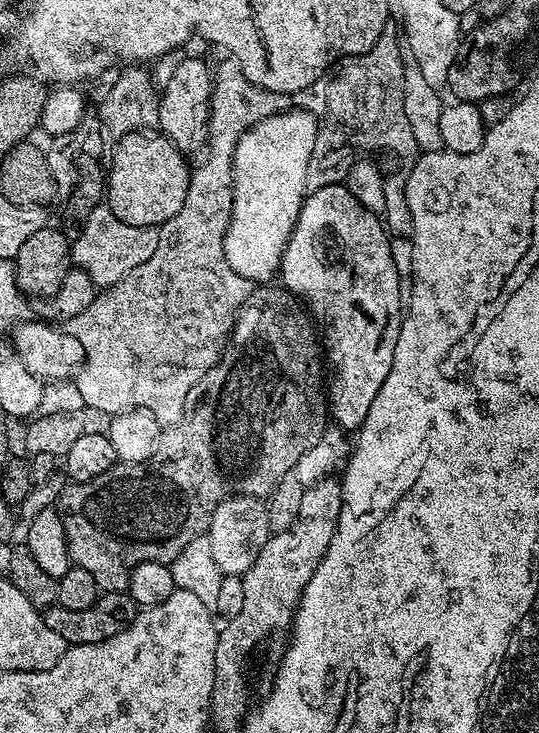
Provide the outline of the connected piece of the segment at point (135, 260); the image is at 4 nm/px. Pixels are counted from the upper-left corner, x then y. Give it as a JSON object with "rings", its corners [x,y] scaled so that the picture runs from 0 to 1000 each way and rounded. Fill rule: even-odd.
{"rings":[[[193,276],[167,286],[167,297],[152,302],[147,311],[148,318],[143,319],[141,327],[137,322],[132,329],[135,362],[161,374],[186,396],[219,386],[226,378],[241,374],[241,368],[263,363],[263,357],[271,357],[271,352],[286,347],[297,323],[295,311],[267,311],[260,306],[234,308],[234,303],[213,295]]]}

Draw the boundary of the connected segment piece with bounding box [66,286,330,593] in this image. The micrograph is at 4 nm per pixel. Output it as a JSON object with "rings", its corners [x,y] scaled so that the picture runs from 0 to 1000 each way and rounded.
{"rings":[[[525,390],[505,392],[469,392],[460,413],[453,416],[449,424],[440,430],[438,446],[430,449],[427,468],[416,484],[364,523],[360,532],[353,532],[353,538],[345,538],[340,573],[351,587],[347,608],[356,611],[353,619],[356,619],[356,638],[360,641],[356,644],[334,644],[334,649],[341,649],[341,652],[308,652],[308,655],[293,652],[293,663],[289,663],[289,652],[286,652],[282,660],[275,660],[275,652],[267,652],[267,647],[263,647],[256,652],[260,658],[252,655],[252,668],[249,668],[249,649],[245,649],[245,668],[237,668],[237,666],[230,668],[223,655],[204,652],[199,647],[197,652],[189,652],[189,647],[182,647],[182,652],[167,652],[167,658],[152,658],[148,660],[148,668],[163,668],[163,674],[174,674],[171,679],[186,679],[186,682],[167,682],[167,677],[163,677],[163,701],[134,701],[126,707],[122,745],[130,750],[130,761],[135,771],[163,779],[174,787],[174,794],[186,801],[187,809],[236,808],[241,783],[249,778],[249,772],[256,772],[263,767],[276,764],[278,767],[301,767],[302,769],[317,771],[319,765],[330,761],[345,745],[353,744],[353,739],[384,727],[390,712],[397,707],[397,696],[404,696],[404,690],[414,682],[436,678],[440,674],[447,677],[473,677],[477,679],[503,677],[508,663],[516,663],[516,658],[523,658],[523,652],[531,652],[547,640],[553,625],[560,625],[560,619],[568,619],[568,614],[575,614],[575,608],[583,608],[583,603],[590,603],[590,598],[597,598],[603,583],[612,573],[612,553],[605,544],[605,508],[597,501],[597,469],[590,462],[588,449],[583,446],[573,427],[560,423],[558,411],[551,409]]]}

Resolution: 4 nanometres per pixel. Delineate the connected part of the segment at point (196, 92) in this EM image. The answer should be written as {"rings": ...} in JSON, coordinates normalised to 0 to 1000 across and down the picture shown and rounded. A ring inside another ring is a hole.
{"rings":[[[349,74],[323,106],[301,120],[293,135],[297,138],[295,179],[312,187],[312,192],[330,206],[354,210],[380,201],[386,195],[386,164],[393,160],[393,121],[397,119],[397,98],[391,98],[367,78]]]}

